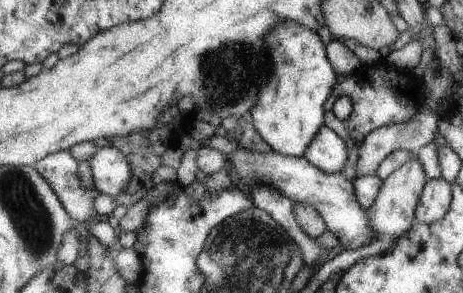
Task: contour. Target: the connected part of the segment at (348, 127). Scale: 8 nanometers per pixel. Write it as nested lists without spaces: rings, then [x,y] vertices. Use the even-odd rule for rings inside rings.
[[[383,60],[373,66],[362,64],[355,73],[341,76],[337,80],[325,106],[326,125],[333,128],[345,140],[350,139],[363,143],[370,132],[382,126],[409,122],[411,118],[415,118],[415,114],[419,112],[422,105],[421,98],[425,98],[422,79],[415,78],[409,71],[389,66]],[[341,96],[348,96],[353,104],[352,113],[343,120],[339,120],[333,112],[333,104]]]

